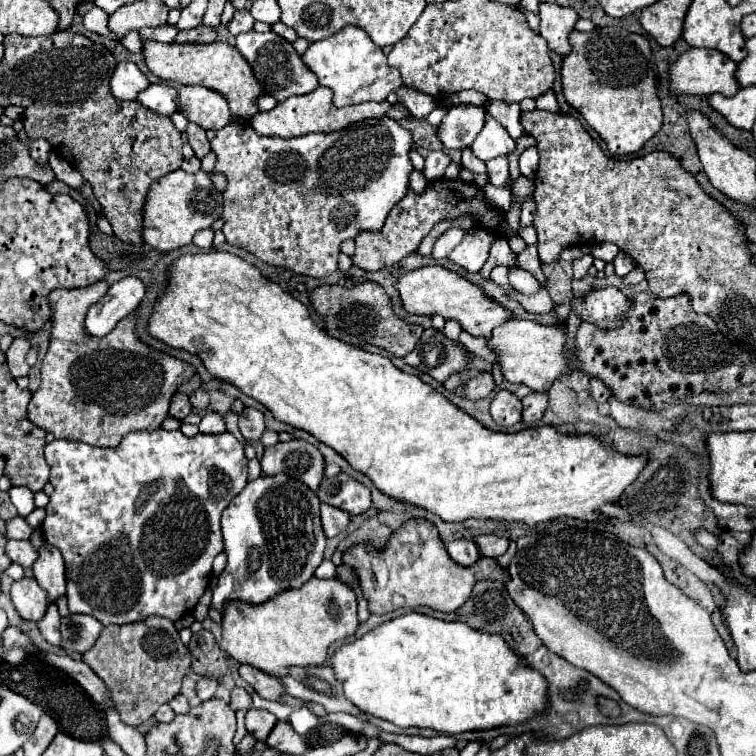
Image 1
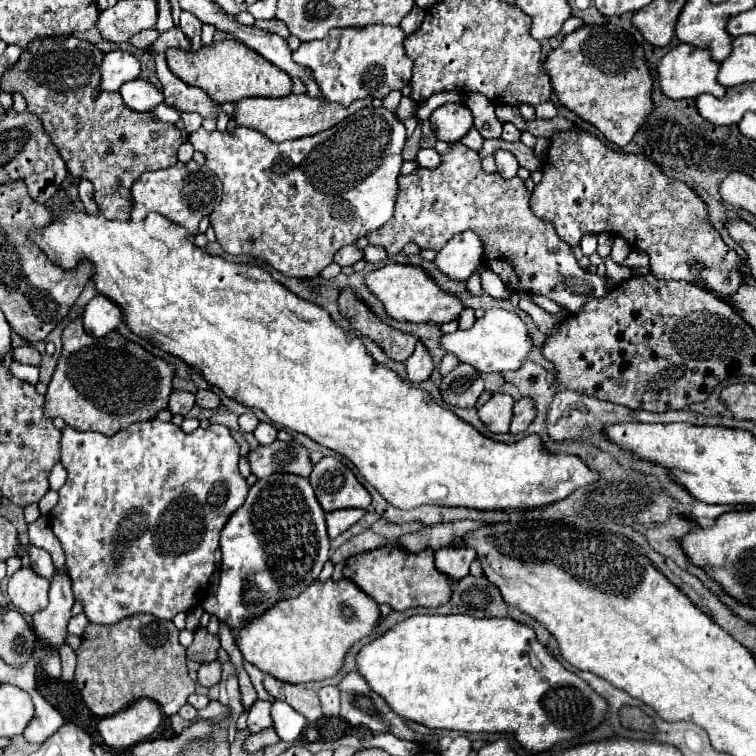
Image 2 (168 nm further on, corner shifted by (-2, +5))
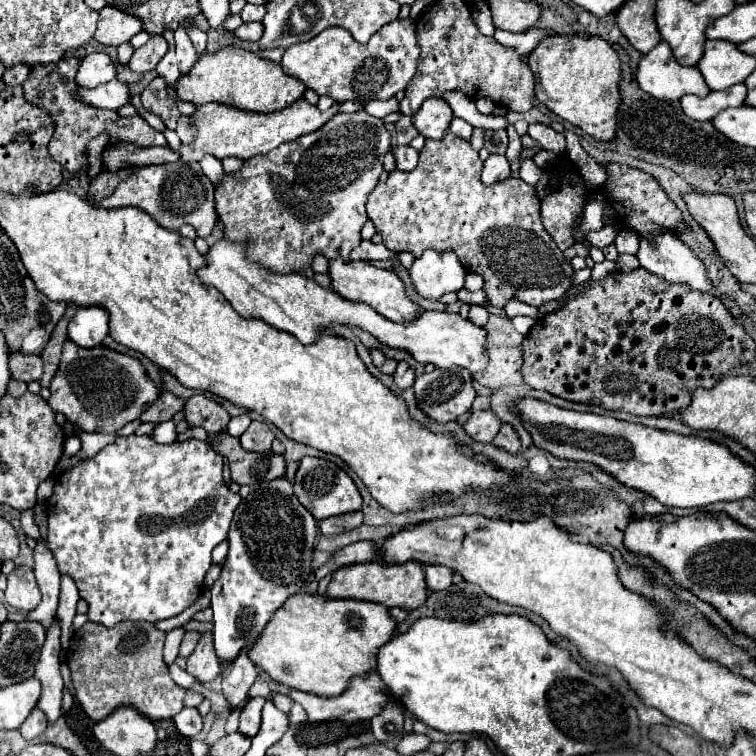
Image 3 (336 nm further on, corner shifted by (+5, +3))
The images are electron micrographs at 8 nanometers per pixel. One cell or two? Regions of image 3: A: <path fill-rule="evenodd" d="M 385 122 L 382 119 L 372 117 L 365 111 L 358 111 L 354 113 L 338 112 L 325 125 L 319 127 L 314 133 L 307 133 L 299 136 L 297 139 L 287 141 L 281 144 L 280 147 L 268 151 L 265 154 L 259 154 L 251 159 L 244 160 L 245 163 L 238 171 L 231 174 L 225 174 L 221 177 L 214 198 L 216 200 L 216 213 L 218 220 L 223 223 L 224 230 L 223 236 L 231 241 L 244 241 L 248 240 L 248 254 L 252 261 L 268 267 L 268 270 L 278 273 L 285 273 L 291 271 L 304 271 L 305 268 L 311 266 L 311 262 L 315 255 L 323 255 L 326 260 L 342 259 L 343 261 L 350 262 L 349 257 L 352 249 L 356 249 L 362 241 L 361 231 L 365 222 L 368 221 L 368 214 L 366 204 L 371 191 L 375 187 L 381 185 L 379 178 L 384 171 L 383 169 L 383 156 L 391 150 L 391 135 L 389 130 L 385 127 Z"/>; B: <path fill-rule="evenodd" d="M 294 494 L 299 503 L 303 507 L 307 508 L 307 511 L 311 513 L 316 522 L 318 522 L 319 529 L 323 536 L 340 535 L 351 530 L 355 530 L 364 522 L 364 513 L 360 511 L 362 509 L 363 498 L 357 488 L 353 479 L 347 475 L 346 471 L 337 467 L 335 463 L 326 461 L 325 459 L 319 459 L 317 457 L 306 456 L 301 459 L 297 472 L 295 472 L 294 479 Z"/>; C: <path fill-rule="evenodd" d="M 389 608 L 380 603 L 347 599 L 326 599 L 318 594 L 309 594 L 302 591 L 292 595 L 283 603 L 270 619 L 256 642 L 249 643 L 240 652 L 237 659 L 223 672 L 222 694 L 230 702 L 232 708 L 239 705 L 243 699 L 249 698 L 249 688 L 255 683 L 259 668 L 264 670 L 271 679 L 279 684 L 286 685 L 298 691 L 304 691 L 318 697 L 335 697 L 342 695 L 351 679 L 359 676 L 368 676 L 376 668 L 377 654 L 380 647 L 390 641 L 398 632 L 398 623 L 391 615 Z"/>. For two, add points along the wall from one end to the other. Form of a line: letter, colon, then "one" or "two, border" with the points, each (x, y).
A: one
B: two, border (359, 510), (327, 516), (318, 522)
C: two, border (254, 642), (247, 651), (247, 655), (258, 668)

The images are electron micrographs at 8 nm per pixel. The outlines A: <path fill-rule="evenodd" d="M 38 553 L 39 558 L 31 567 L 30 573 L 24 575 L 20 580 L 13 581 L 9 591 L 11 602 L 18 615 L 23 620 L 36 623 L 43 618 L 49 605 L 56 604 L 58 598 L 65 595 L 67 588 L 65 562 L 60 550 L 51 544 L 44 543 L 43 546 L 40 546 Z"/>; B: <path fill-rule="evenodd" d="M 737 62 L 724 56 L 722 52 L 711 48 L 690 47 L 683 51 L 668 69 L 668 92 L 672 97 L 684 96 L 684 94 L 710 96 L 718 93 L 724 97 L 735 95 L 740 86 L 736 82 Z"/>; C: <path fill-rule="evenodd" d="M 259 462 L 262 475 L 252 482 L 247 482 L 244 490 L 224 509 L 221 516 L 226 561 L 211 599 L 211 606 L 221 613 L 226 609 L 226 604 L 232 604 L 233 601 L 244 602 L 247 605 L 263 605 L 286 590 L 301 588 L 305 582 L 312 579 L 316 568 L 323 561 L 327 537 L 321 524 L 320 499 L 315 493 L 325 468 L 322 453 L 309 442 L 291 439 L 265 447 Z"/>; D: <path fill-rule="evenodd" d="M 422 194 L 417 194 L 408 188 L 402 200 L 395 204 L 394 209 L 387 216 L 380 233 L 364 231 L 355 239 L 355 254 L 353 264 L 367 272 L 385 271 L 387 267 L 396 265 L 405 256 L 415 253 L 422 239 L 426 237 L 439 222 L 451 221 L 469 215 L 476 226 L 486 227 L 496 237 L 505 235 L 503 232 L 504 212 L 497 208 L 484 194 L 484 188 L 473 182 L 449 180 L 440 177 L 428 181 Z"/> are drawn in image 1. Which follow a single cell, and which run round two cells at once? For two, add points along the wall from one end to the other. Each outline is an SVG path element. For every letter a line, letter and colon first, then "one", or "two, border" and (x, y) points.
A: two, border (29, 573), (45, 591), (48, 605)
B: one
C: two, border (262, 475), (286, 473), (292, 478), (303, 481), (314, 491)
D: one

